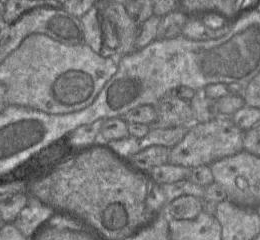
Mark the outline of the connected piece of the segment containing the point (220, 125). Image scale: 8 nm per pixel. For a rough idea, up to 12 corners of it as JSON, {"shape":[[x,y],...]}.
{"shape":[[230,117],[193,122],[168,163],[195,168],[243,150]]}

